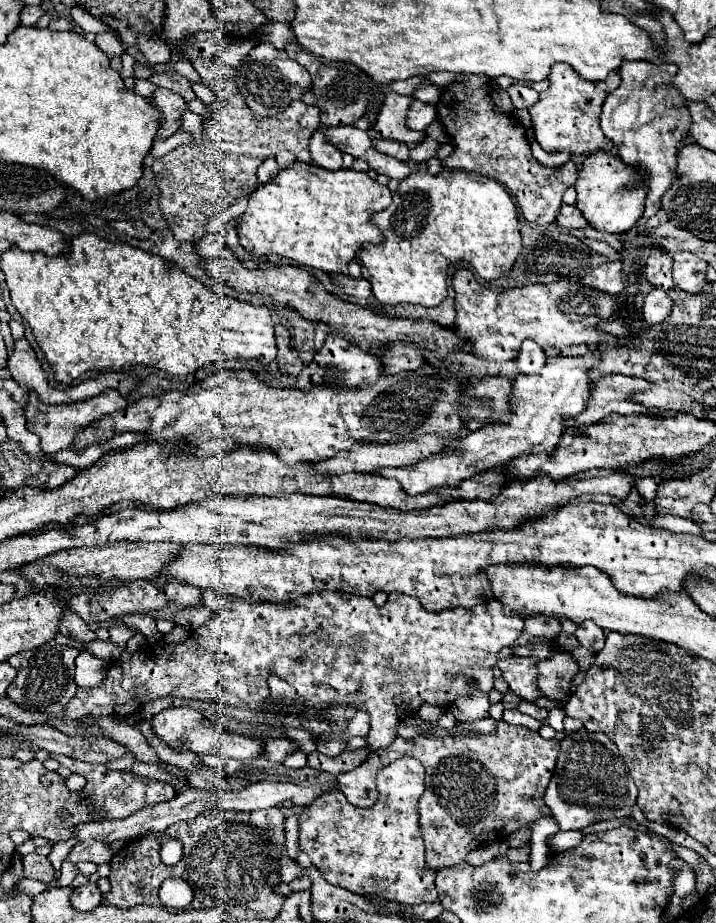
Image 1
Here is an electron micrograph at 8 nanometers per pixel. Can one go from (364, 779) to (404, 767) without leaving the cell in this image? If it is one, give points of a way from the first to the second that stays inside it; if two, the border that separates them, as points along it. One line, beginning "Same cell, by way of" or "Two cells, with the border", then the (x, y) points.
Two cells, with the border (370, 806), (373, 806), (377, 800), (376, 781), (379, 771), (398, 758), (412, 757), (422, 763), (422, 766), (425, 768), (425, 786)

